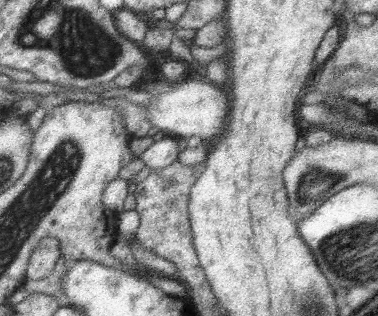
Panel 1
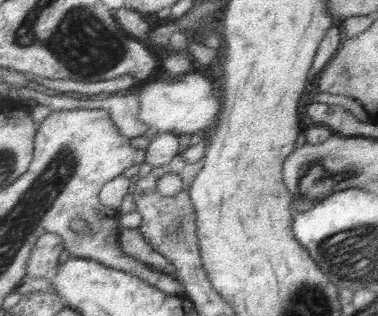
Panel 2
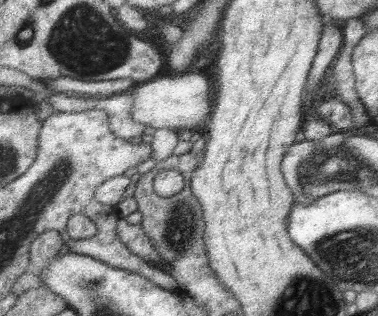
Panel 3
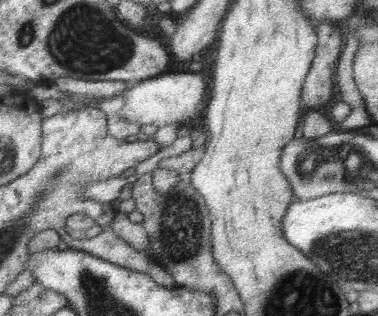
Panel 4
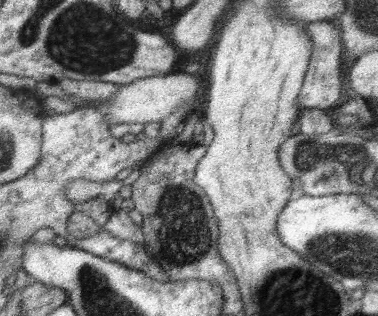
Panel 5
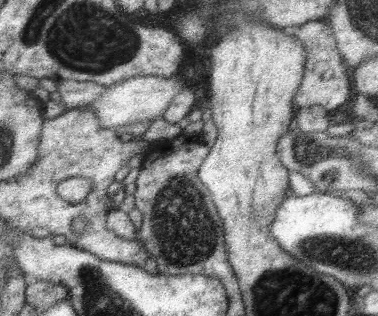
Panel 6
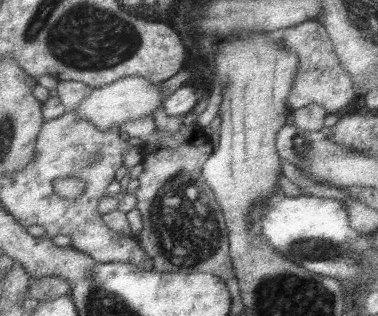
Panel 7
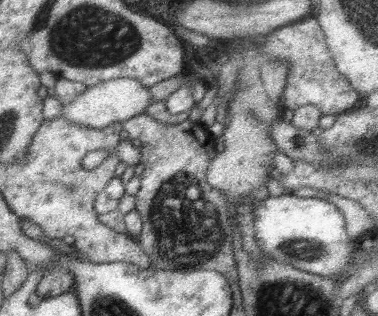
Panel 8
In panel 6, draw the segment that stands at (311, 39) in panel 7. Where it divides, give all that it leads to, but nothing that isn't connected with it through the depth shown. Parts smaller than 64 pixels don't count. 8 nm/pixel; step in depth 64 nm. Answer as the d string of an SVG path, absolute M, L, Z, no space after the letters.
M311 20L305 22L303 26L297 26L293 32L293 38L303 46L305 50L305 68L303 68L303 78L293 94L293 106L295 110L303 110L309 106L323 106L327 112L337 110L347 102L349 96L353 96L353 84L351 84L351 74L347 66L343 64L343 58L337 50L337 42L333 36L333 30L323 22L323 20Z

